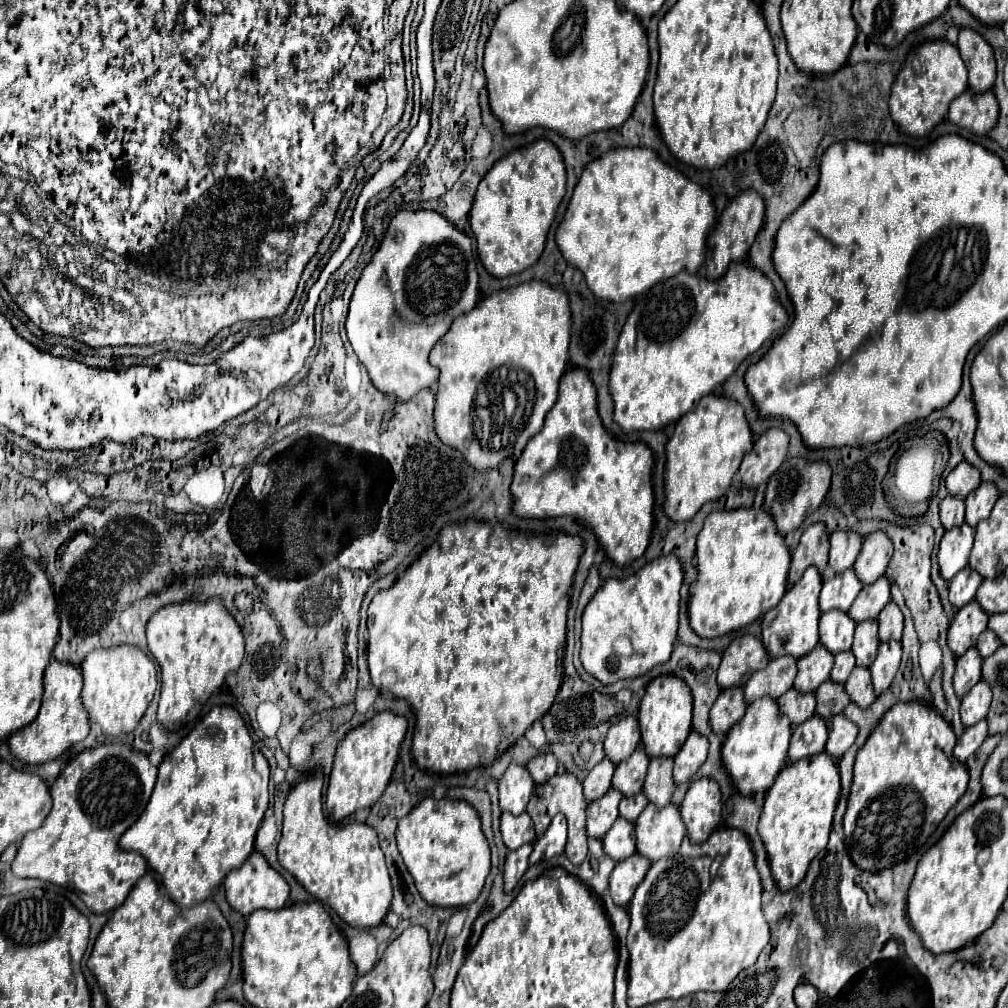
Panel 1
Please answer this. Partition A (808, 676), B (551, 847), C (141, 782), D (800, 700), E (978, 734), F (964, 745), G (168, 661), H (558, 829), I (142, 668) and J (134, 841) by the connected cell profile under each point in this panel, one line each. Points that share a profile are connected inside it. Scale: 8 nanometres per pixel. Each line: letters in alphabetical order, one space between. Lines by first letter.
A
B H
C
D
E F
G
I
J

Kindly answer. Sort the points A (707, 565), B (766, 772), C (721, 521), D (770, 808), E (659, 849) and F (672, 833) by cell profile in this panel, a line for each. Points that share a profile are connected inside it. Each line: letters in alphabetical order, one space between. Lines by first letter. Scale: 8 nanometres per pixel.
A C
B
D
E F

